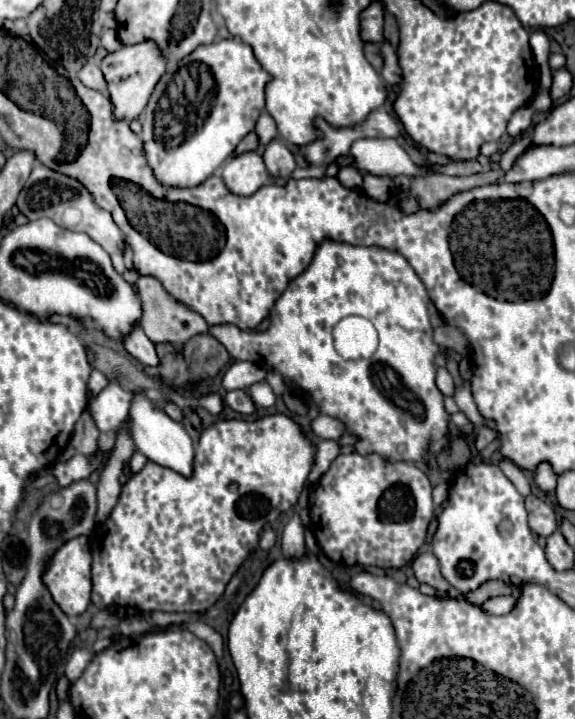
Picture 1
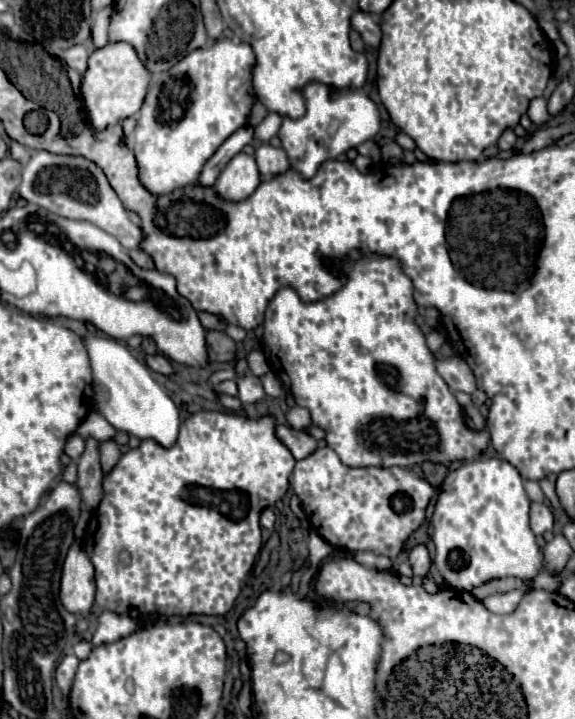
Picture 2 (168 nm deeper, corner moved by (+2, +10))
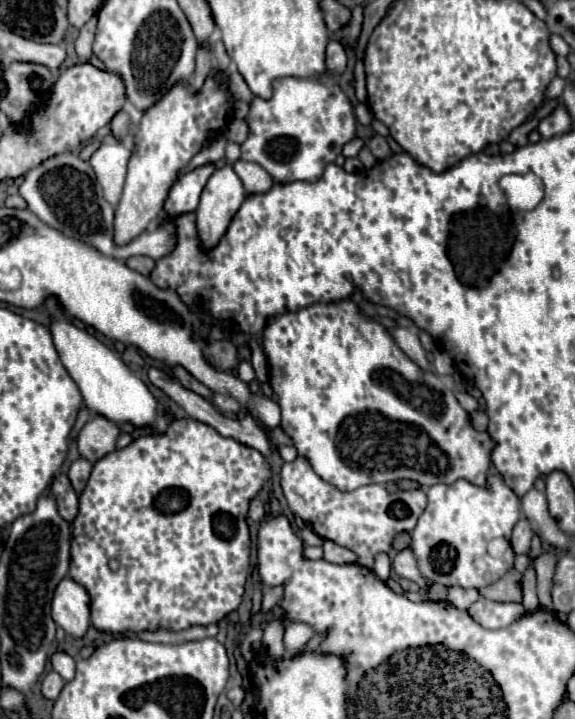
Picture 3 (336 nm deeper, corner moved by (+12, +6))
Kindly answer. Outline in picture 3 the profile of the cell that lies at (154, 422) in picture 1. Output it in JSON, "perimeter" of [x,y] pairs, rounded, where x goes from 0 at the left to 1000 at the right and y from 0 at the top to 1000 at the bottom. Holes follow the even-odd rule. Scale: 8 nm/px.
{"perimeter":[[[83,419],[80,430],[83,430],[83,435],[97,438],[97,444],[87,455],[90,469],[94,469],[94,480],[97,480],[97,488],[104,494],[115,516],[122,519],[129,533],[136,535],[153,572],[160,577],[188,580],[188,586],[202,586],[202,591],[226,588],[237,597],[261,597],[261,599],[275,597],[275,586],[271,586],[275,561],[271,561],[268,549],[250,535],[250,530],[243,530],[216,508],[209,494],[191,483],[184,483],[163,466],[118,449],[115,441],[104,435],[104,430],[94,424],[94,419]]]}

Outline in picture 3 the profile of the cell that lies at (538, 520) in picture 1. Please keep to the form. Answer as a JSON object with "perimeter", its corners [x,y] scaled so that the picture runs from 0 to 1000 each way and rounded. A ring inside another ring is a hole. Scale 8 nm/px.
{"perimeter":[[[908,719],[908,722],[897,727],[894,739],[890,739],[890,761],[894,761],[894,766],[897,766],[901,772],[922,766],[925,744],[929,744],[929,739],[925,739],[925,733],[922,733],[922,725],[918,725],[915,719]]]}

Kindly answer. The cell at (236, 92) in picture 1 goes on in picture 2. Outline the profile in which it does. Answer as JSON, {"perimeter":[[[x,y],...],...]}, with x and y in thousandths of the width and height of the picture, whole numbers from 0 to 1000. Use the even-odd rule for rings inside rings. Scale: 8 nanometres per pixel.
{"perimeter":[[[386,54],[362,68],[341,68],[303,96],[264,107],[230,199],[230,210],[240,227],[240,249],[264,271],[292,271],[313,260],[341,255],[355,227],[372,216],[386,196],[393,196],[410,179],[431,171],[438,143],[445,140],[442,121],[435,118],[435,90],[442,88],[445,79],[435,63],[407,54]]]}

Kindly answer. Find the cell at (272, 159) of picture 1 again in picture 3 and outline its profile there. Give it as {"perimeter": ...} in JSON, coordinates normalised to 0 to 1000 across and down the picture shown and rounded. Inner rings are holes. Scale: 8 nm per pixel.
{"perimeter":[[[414,221],[403,232],[414,241],[414,246],[421,249],[421,255],[424,255],[424,260],[428,260],[431,268],[459,268],[477,255],[473,246],[466,246],[466,238],[452,235],[452,229],[445,229],[438,224]]]}

